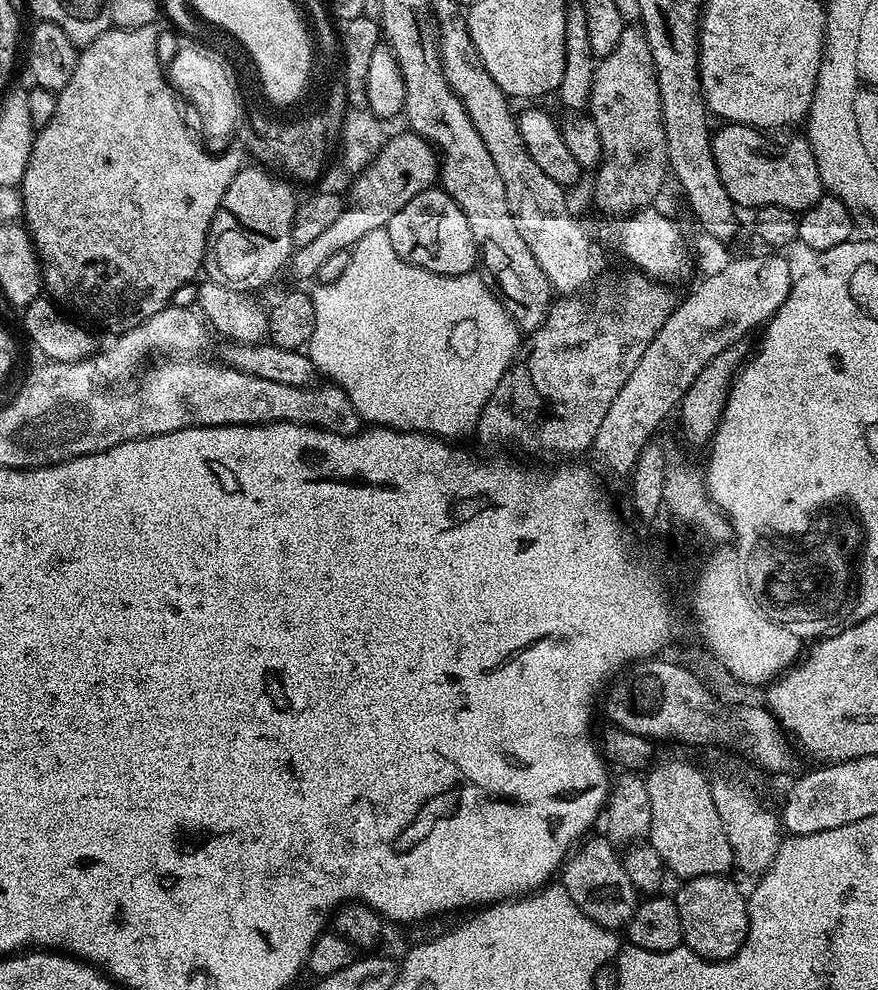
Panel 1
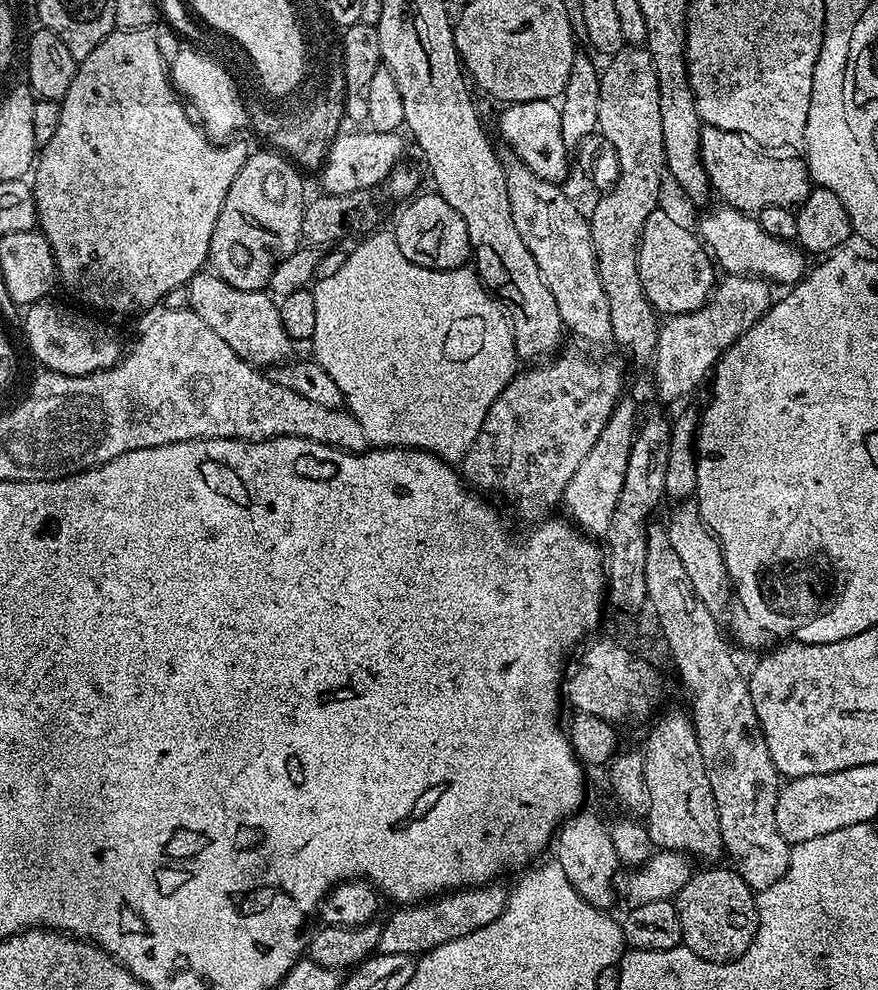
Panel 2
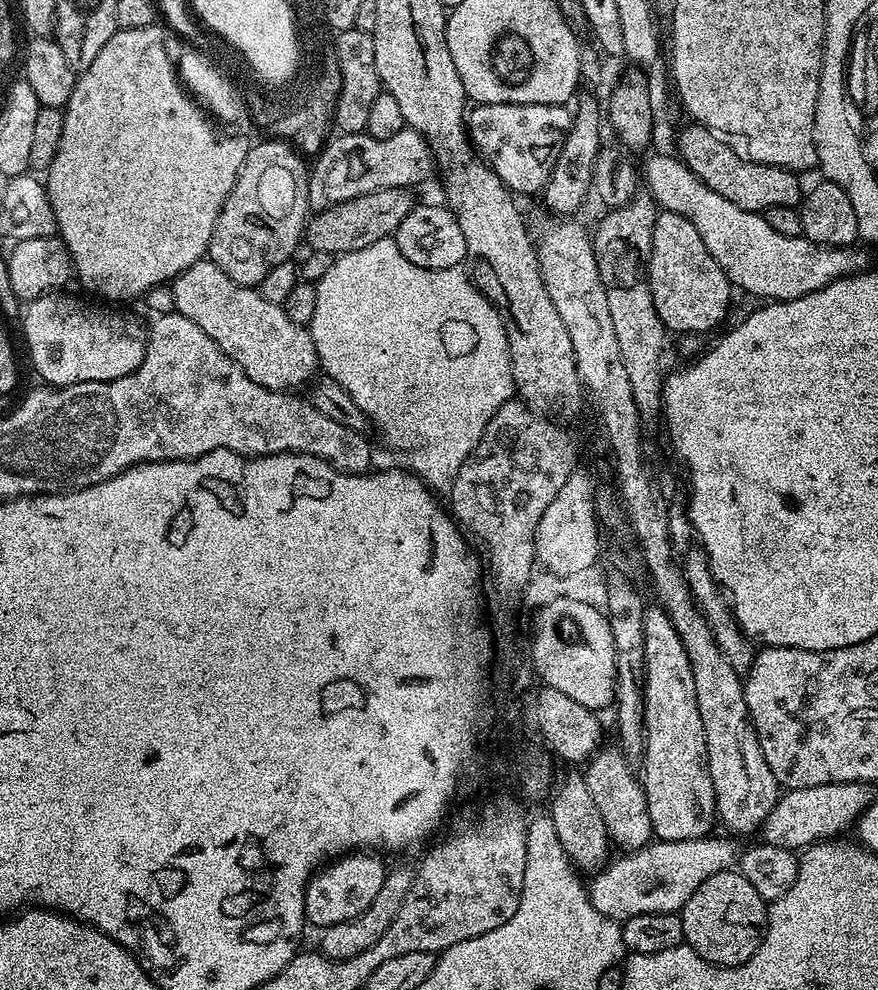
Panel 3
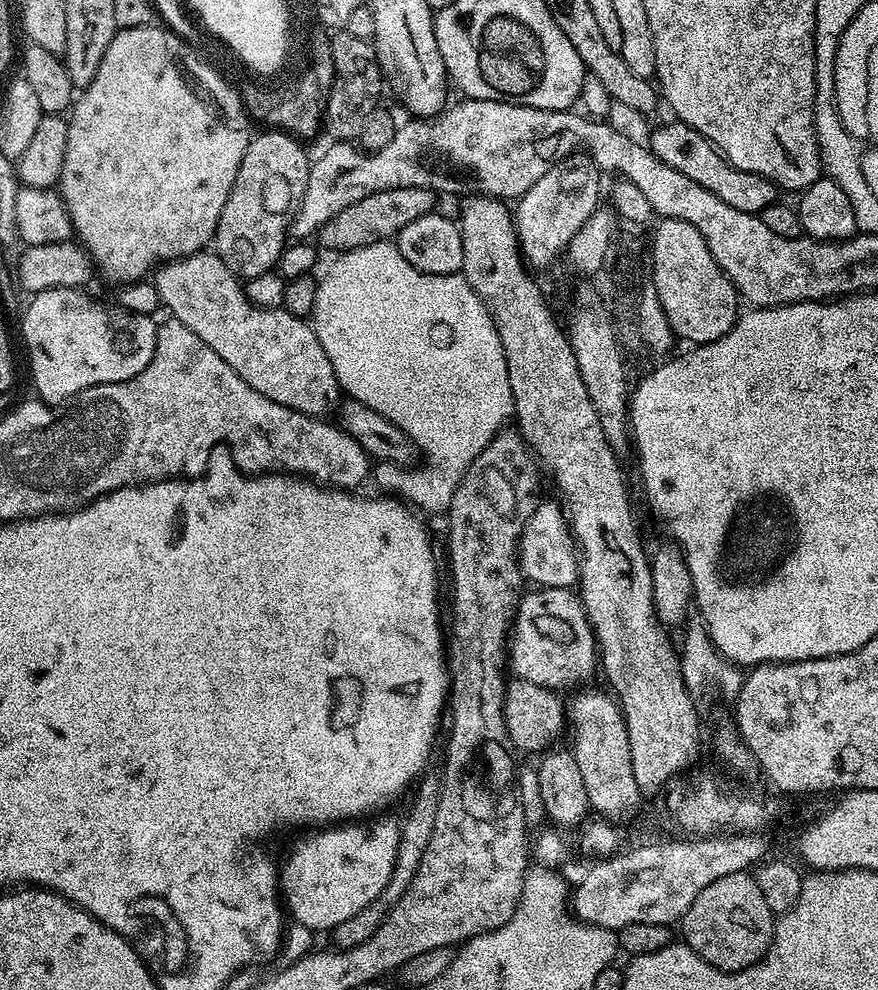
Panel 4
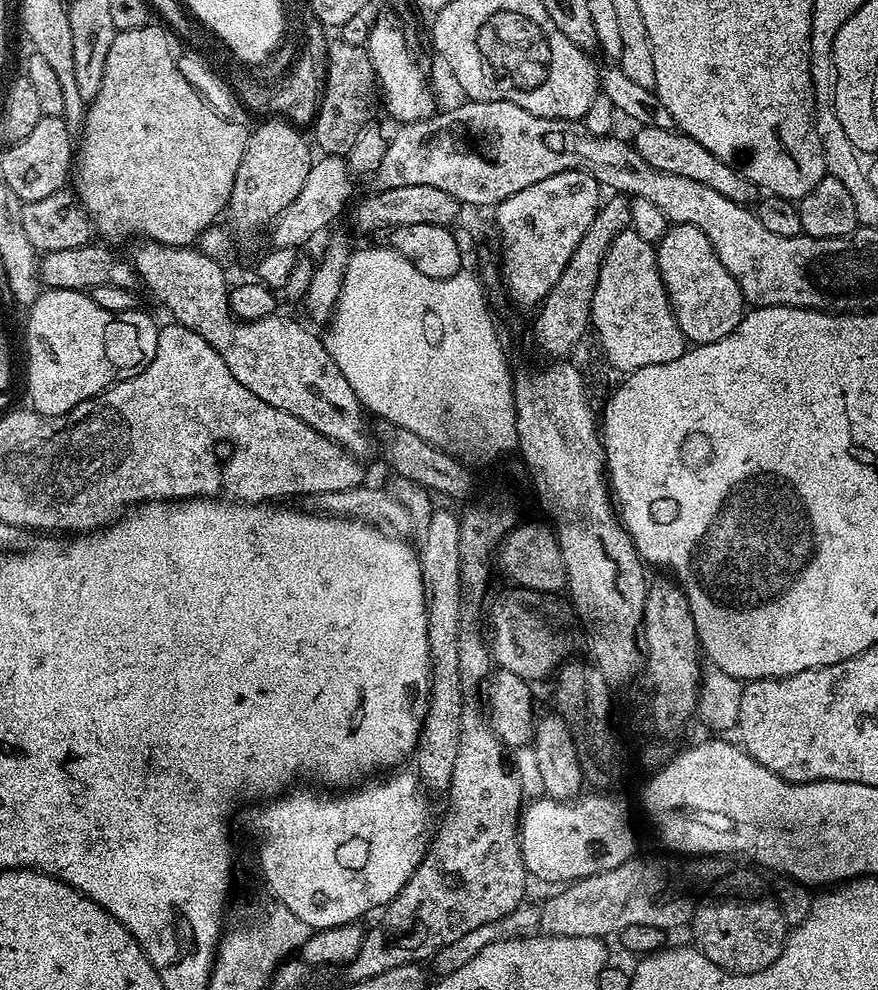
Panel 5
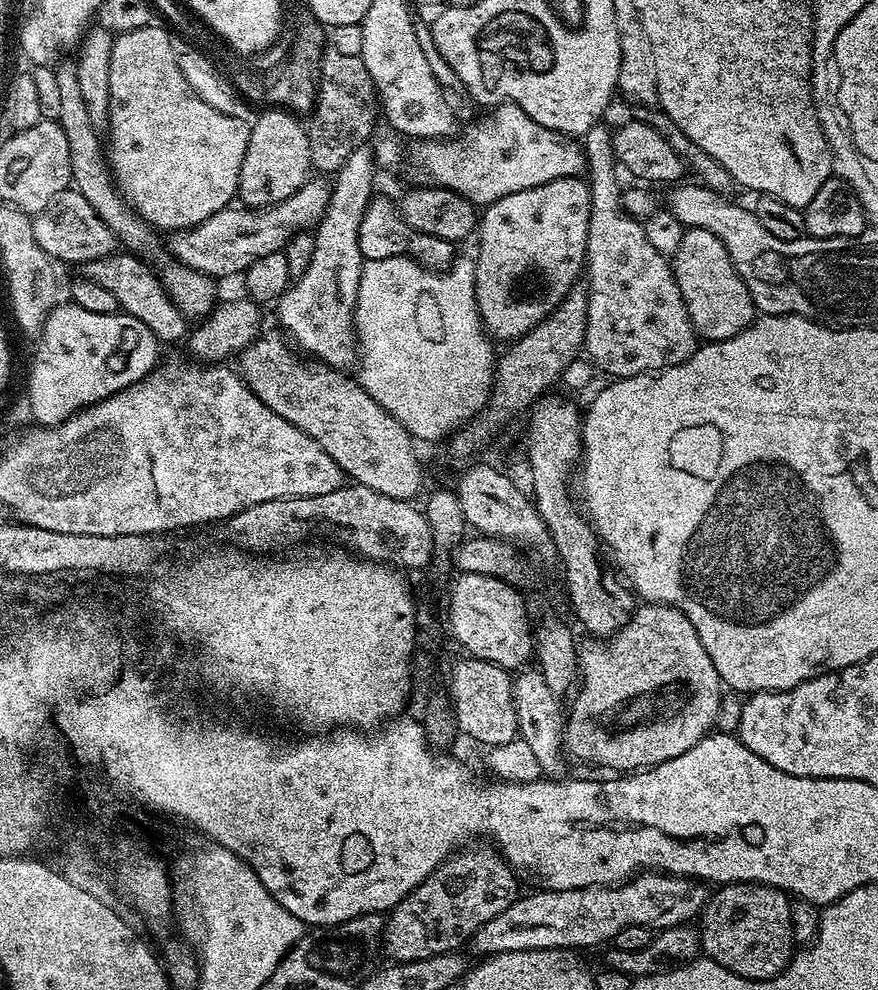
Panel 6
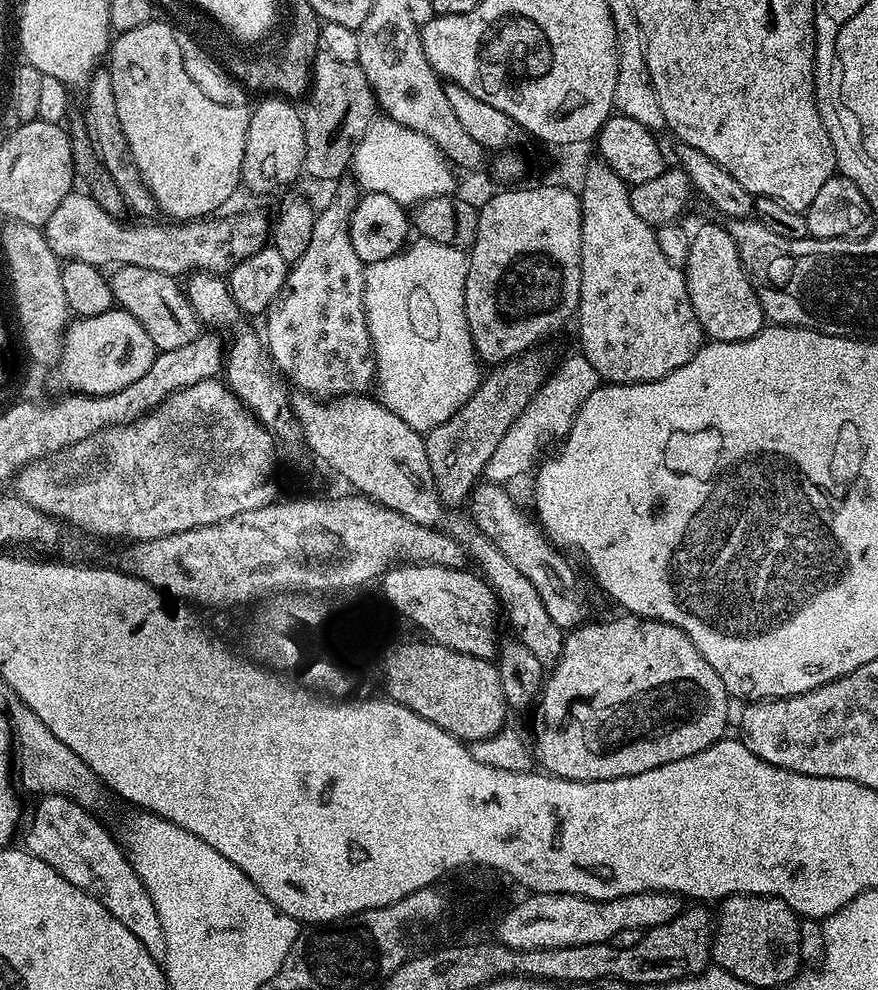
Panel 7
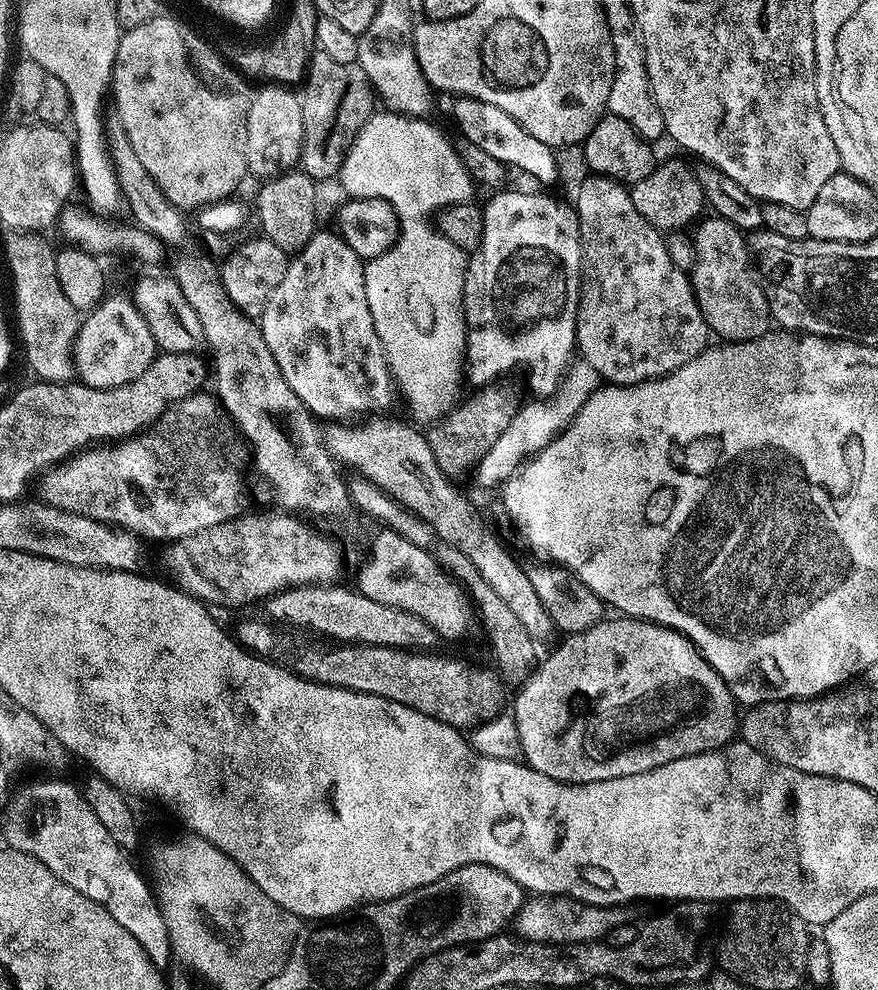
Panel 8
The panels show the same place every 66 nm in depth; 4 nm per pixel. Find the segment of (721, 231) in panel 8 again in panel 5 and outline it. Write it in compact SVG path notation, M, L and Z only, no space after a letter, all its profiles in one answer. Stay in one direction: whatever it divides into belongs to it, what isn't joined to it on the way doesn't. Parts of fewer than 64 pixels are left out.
M672 224L655 249L668 301L672 303L672 313L685 341L693 345L709 344L734 331L738 322L742 322L746 301L730 270L718 262L710 238L698 226Z

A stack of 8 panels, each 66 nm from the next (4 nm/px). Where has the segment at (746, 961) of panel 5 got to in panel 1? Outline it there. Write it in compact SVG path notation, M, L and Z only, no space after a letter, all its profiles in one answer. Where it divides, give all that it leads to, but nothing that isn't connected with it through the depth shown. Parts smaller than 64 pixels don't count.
M696 876L693 880L684 880L681 885L674 892L674 899L678 918L682 918L684 944L704 962L719 962L736 956L748 937L745 893L740 893L739 886L728 876Z

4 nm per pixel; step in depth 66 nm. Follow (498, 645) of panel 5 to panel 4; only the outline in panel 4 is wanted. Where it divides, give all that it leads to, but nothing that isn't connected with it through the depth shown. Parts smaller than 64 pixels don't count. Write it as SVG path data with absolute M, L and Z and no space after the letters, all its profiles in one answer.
M537 587L534 591L525 591L516 607L510 633L511 675L543 688L575 689L598 672L596 635L584 604L572 588Z

